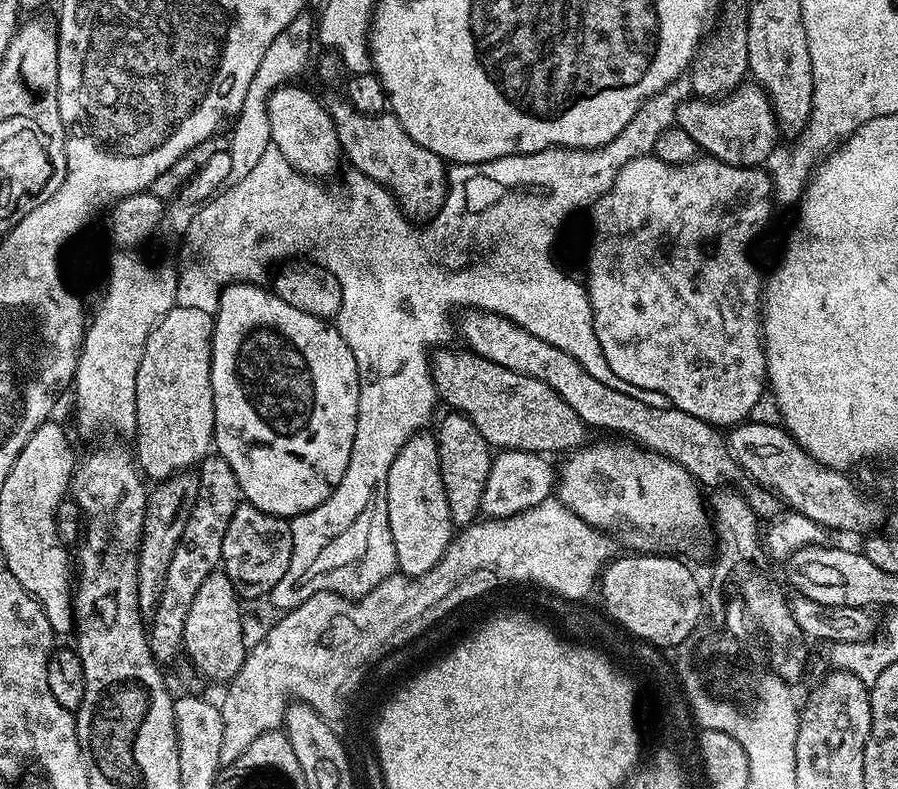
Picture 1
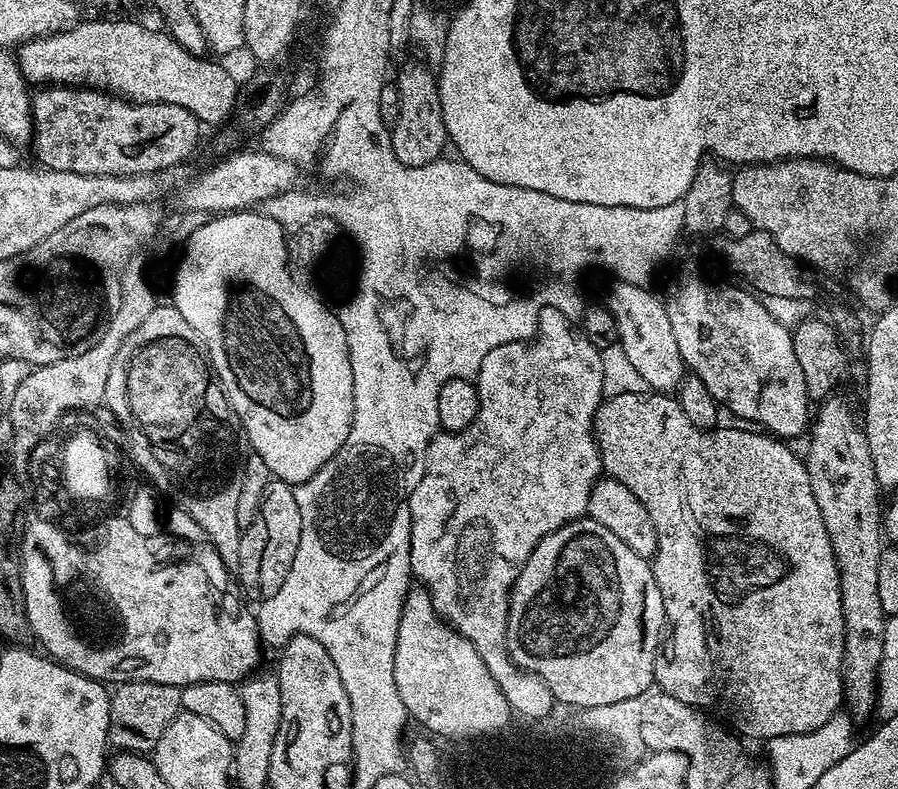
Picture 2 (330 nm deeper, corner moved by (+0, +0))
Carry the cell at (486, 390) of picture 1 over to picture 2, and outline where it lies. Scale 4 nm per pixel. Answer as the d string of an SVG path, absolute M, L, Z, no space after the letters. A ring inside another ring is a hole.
M635 392L609 396L596 411L592 431L595 432L596 444L600 447L603 471L611 479L622 482L622 486L632 491L634 498L638 498L638 502L642 502L642 506L650 510L650 522L656 531L656 554L650 563L654 582L658 582L658 590L662 590L666 621L666 639L654 673L659 691L719 718L741 737L749 736L750 739L761 742L779 736L813 732L831 716L837 715L844 704L844 611L840 571L836 565L836 555L830 546L830 534L826 534L826 522L822 522L822 510L818 510L818 502L814 502L814 490L810 490L807 463L801 457L799 460L784 445L787 443L783 439L760 430L743 432L740 428L723 426L705 430L694 426L694 422L690 422L690 418L682 414L680 403L668 394Z

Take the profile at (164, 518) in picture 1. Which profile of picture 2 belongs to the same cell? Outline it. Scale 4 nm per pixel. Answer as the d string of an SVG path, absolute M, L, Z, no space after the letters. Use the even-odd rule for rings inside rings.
M148 680L119 684L111 693L109 741L119 751L150 752L157 740L181 709L181 687L175 684L150 683Z

